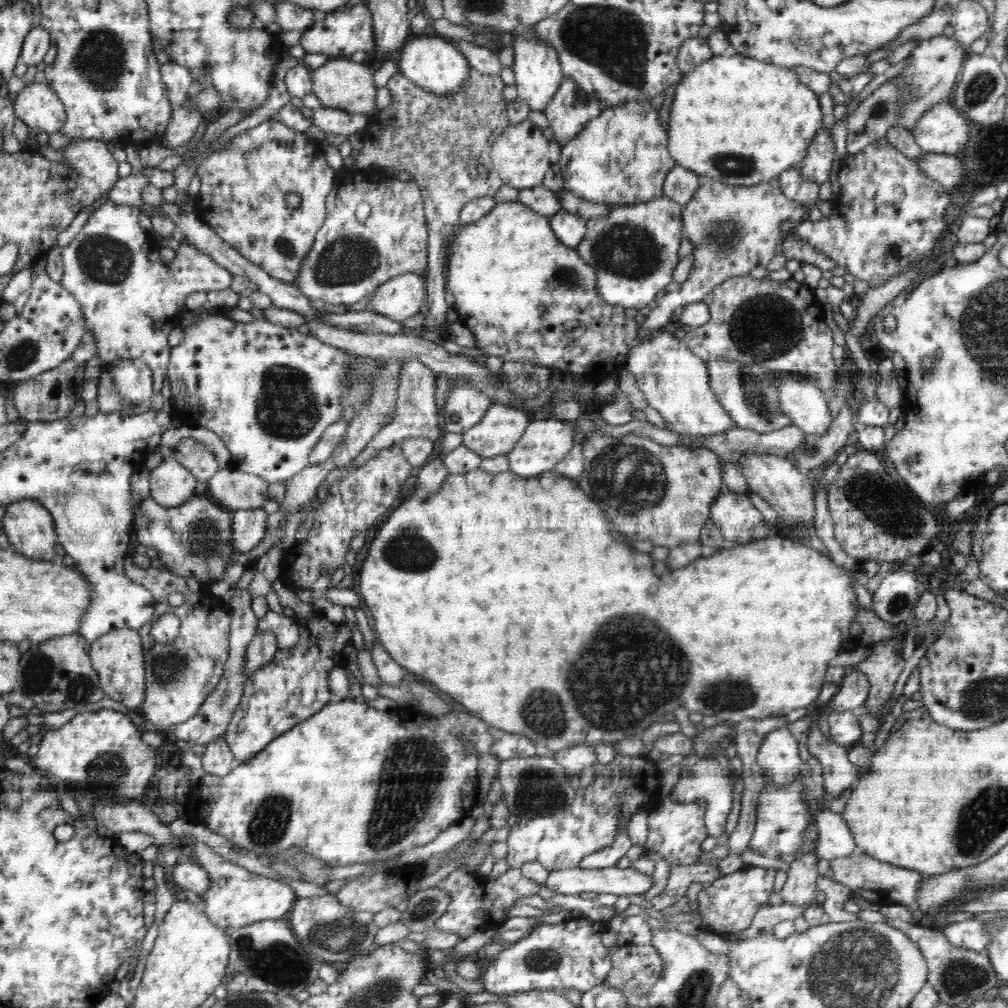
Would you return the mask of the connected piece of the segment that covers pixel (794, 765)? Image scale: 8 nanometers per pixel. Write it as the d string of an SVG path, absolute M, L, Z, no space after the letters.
M787 726L768 731L756 760L762 770L765 770L765 779L774 785L791 783L800 775L803 764L798 741Z

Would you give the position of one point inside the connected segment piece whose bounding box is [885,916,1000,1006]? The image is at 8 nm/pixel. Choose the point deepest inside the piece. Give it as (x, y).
(954, 972)

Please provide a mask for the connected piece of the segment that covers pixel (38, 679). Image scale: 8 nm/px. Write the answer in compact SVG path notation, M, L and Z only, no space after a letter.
M79 633L46 640L21 655L16 688L34 701L35 713L44 715L62 710L86 712L88 704L96 704L104 698L105 692L89 657L90 647L91 642Z

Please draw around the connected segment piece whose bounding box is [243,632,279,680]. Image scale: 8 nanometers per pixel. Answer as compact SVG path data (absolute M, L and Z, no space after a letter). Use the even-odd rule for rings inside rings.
M260 632L254 635L250 641L245 654L245 663L243 664L243 674L247 677L260 670L262 666L272 662L272 658L279 650L276 644L275 634L271 632Z

